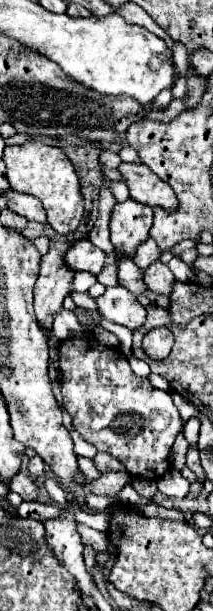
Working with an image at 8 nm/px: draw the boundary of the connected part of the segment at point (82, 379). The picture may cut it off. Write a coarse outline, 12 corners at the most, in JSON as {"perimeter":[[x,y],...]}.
{"perimeter":[[91,334],[59,342],[73,428],[159,480],[183,420],[171,394]]}

